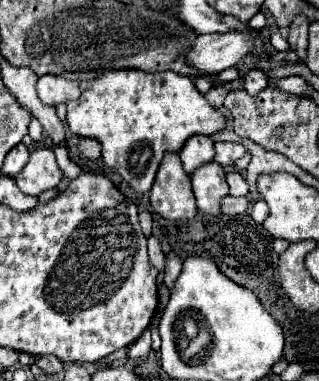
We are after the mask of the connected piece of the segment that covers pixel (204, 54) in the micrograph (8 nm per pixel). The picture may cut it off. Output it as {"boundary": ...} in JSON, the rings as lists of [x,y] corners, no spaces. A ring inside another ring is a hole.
{"boundary":[[[246,30],[246,32],[222,32],[222,34],[200,34],[196,38],[196,44],[192,46],[192,50],[188,52],[188,62],[198,68],[198,72],[202,74],[214,74],[214,72],[222,72],[230,66],[236,66],[244,56],[248,56],[252,52],[252,44],[256,42],[256,30]]]}

